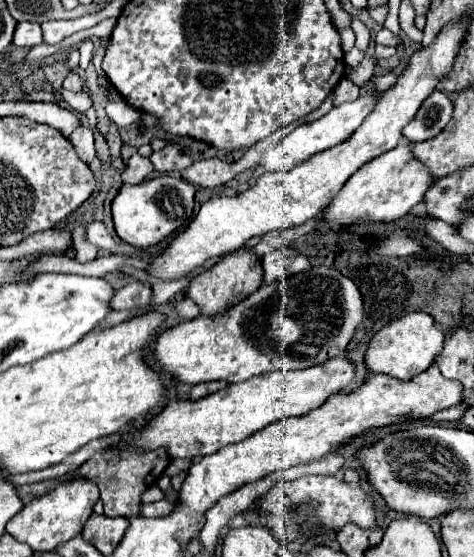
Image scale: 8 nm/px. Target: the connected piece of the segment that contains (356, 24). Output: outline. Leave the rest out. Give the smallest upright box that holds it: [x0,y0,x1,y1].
[350,16,370,50]

